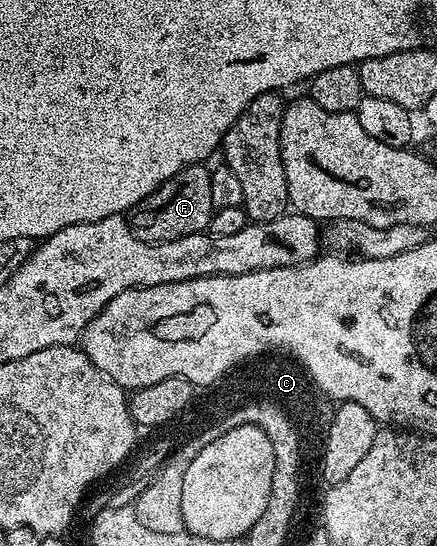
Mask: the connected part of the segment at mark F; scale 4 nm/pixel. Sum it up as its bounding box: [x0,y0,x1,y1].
[128,164,215,241]

